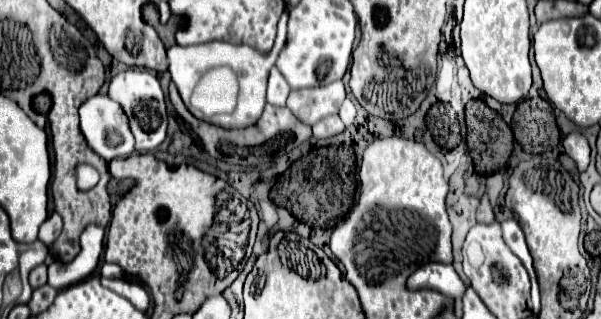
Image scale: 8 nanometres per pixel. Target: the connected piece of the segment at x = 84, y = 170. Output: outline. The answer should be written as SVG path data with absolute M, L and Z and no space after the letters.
M79 164L76 167L77 187L82 191L87 191L94 187L100 179L99 173L93 167Z

